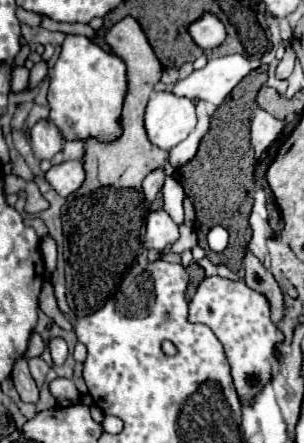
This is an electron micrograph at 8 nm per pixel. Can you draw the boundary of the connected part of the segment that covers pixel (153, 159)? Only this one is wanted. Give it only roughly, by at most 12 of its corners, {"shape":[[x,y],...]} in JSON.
{"shape":[[136,18],[116,22],[122,134],[88,138],[66,198],[76,316],[118,292],[142,246],[140,192],[166,152],[144,108],[162,76]]}

